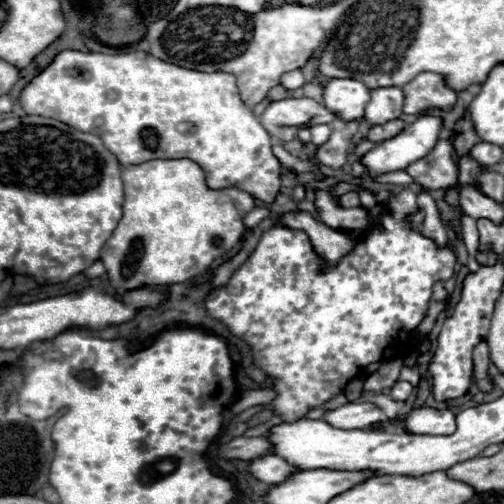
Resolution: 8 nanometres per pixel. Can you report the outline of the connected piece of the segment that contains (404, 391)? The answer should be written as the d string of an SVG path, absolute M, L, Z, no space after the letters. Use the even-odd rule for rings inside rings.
M398 381L392 389L390 389L390 397L398 399L398 401L406 401L412 395L412 385L408 381Z

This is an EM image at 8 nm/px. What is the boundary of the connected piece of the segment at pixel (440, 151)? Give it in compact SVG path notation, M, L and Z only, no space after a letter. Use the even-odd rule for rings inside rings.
M458 119L452 131L446 131L438 145L422 159L414 161L406 167L406 173L418 183L424 191L446 191L458 185L452 179L452 141L466 127L464 119Z

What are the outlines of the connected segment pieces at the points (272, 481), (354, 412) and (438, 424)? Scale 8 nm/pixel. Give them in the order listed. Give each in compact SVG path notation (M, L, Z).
M266 453L266 455L250 461L248 471L252 477L256 477L258 481L262 481L266 485L278 485L280 481L284 481L284 477L288 477L296 469L292 469L286 461L280 461L280 457Z
M346 403L326 411L322 419L338 429L368 429L384 419L384 411L372 403Z
M416 407L404 415L398 415L390 425L410 431L410 433L428 433L428 435L448 435L456 429L454 413L448 409L430 409L430 407Z

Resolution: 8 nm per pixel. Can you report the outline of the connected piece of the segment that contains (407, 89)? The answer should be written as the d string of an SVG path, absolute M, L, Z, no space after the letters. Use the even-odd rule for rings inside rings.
M420 73L408 85L402 87L404 91L404 113L418 115L426 109L452 109L456 103L456 91L444 85L444 77L438 73Z

